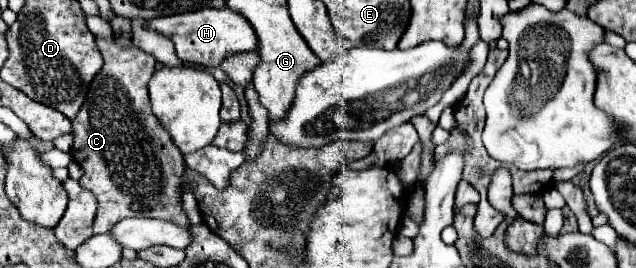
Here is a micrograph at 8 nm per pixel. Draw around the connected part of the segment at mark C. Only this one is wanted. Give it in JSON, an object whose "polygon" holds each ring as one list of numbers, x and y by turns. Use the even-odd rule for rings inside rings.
{"polygon":[[95,36,95,42,103,56,103,68,95,74,87,100,73,120,71,150,73,158,85,170,79,182,91,190,99,202,93,232,107,232,117,220,135,216,135,212,129,210,131,202,151,208,143,212,143,216,189,226,179,198,179,178,185,170,185,162,149,104,147,82,153,74,153,56,139,50,131,40,117,36,109,40]]}

